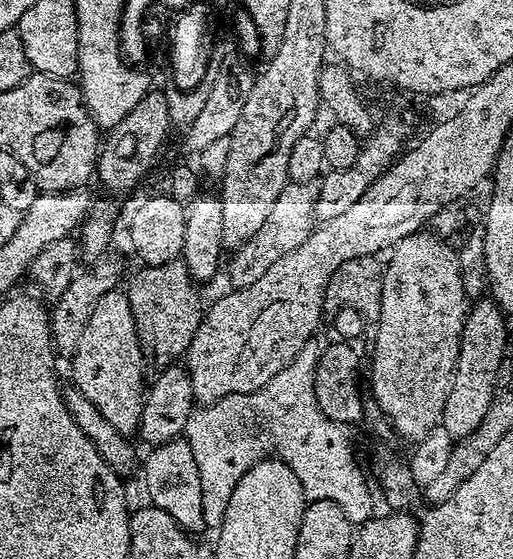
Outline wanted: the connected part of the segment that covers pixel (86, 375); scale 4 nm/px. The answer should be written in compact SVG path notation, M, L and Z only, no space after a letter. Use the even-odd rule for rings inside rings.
M112 289L90 311L86 331L78 339L78 347L70 359L74 388L94 403L102 418L125 435L132 435L140 428L146 377L146 355L138 343L138 331L134 327L134 315L130 311L127 292Z

